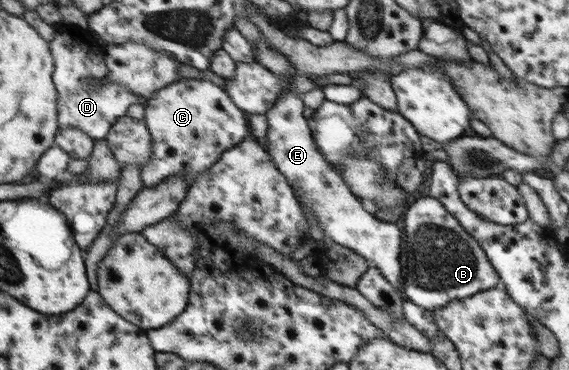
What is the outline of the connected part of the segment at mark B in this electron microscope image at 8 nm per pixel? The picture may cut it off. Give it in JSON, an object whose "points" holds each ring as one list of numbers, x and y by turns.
{"points":[[434,196,412,198,403,211,400,224,406,231,406,257,410,257,406,259,410,281,406,281,406,287,402,285,402,291,412,303,434,311,451,301,502,287,501,276,484,248]]}

